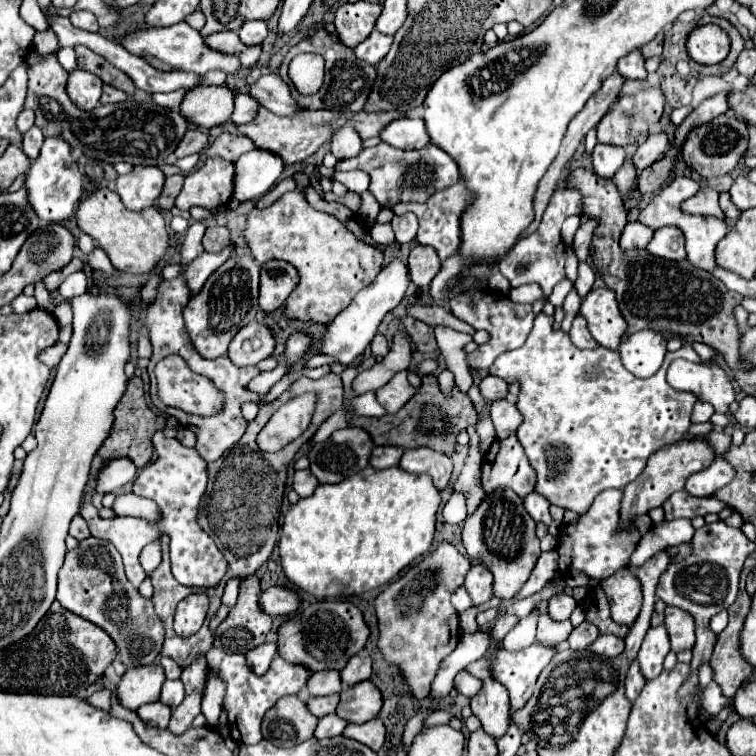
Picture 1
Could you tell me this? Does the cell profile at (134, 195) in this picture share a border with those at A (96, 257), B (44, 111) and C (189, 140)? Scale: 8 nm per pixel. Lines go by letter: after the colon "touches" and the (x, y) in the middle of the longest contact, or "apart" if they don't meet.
A: apart
B: touches (148, 165)
C: apart

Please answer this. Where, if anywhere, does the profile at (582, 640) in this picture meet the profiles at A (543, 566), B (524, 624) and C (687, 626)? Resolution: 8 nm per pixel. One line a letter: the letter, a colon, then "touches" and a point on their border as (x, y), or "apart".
A: apart
B: apart
C: apart

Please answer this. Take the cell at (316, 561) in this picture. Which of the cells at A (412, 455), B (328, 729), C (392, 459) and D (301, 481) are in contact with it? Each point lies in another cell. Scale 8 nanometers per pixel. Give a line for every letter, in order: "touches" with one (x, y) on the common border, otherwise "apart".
A: touches (420, 473)
B: apart
C: touches (383, 468)
D: touches (312, 493)

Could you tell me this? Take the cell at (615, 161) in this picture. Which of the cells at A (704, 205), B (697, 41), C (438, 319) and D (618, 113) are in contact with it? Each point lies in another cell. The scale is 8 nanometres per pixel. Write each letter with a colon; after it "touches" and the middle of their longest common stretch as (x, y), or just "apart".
A: apart
B: apart
C: apart
D: touches (611, 144)

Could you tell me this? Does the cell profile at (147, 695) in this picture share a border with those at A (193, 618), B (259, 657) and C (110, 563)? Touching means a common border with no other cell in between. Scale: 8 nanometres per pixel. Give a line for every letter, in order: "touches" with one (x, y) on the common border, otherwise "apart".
A: apart
B: apart
C: touches (140, 664)

